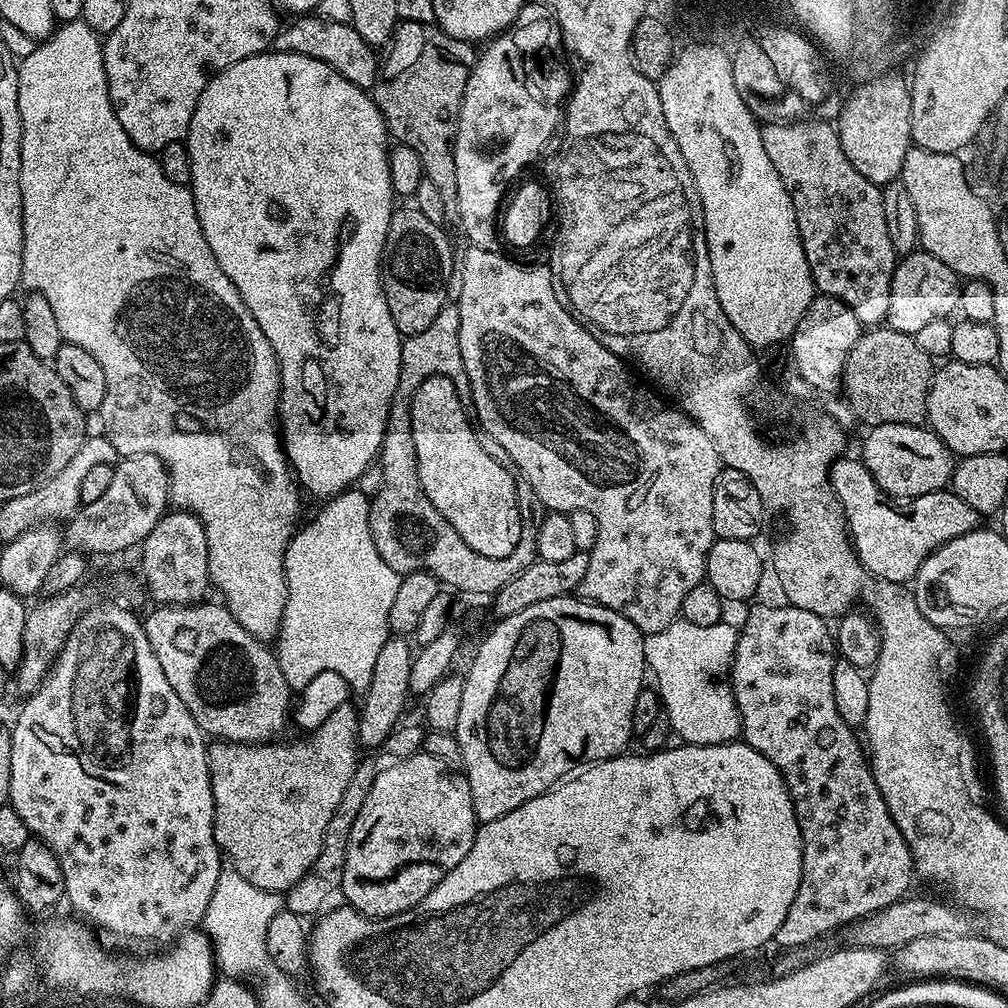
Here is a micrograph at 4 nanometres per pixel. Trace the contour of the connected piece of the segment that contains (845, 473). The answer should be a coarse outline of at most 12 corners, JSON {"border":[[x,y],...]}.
{"border":[[859,458],[832,465],[848,534],[877,580],[907,585],[981,527],[951,490],[903,502]]}

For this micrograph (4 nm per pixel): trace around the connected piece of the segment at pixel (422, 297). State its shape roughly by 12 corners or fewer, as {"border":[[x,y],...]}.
{"border":[[414,206],[392,213],[380,281],[401,337],[447,301],[444,230]]}

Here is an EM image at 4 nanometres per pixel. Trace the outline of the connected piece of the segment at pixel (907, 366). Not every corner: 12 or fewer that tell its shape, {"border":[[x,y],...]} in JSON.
{"border":[[861,331],[842,396],[864,426],[925,423],[934,360]]}

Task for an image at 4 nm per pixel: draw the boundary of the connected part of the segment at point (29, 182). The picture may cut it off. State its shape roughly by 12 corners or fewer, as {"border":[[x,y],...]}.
{"border":[[104,45],[16,69],[20,279],[275,641],[280,367]]}

